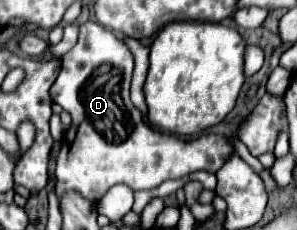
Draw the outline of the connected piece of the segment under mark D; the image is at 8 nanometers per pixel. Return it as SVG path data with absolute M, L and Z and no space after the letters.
M93 20L81 24L79 40L61 58L61 72L55 84L51 86L53 102L63 106L63 110L67 110L73 116L73 124L63 136L63 144L57 158L57 168L55 168L57 194L67 190L77 190L87 200L99 202L113 184L127 184L133 190L149 190L165 180L177 180L195 170L205 170L215 174L225 164L225 160L233 156L233 146L227 142L225 136L203 134L187 142L179 136L155 130L149 122L143 120L143 114L133 106L129 98L131 76L133 76L133 54L129 52L129 48L105 26Z

